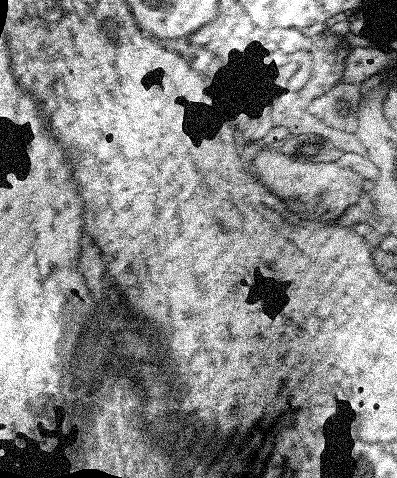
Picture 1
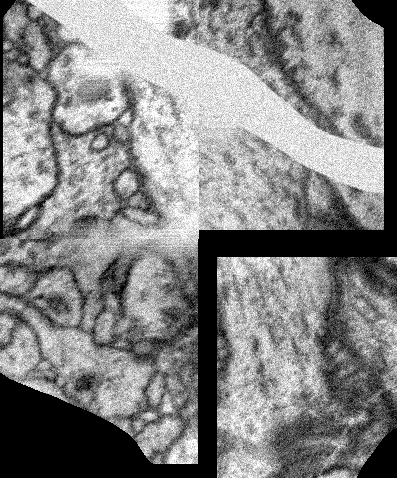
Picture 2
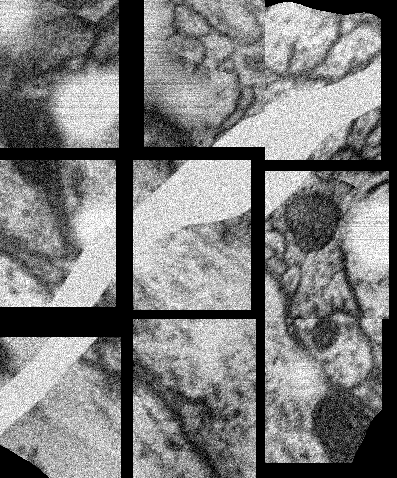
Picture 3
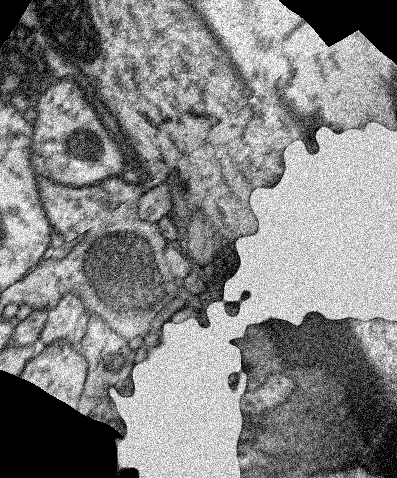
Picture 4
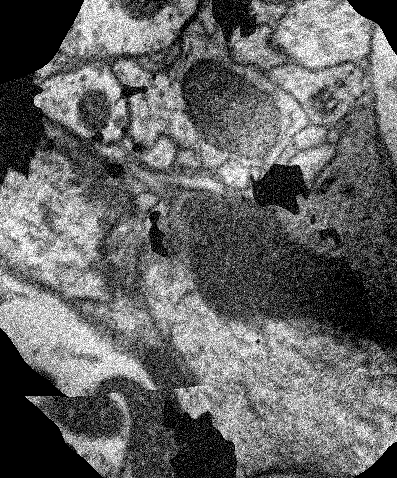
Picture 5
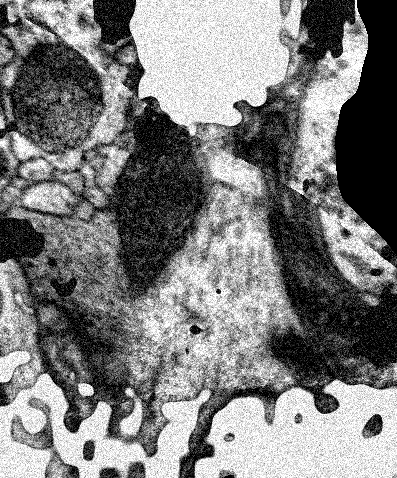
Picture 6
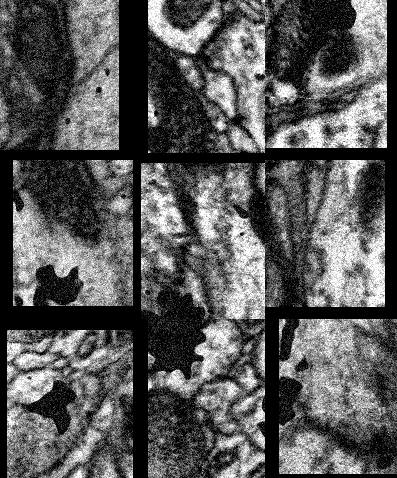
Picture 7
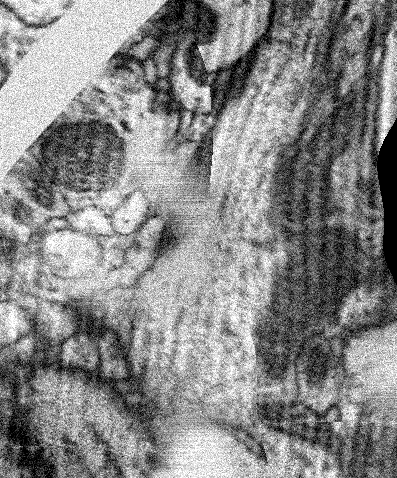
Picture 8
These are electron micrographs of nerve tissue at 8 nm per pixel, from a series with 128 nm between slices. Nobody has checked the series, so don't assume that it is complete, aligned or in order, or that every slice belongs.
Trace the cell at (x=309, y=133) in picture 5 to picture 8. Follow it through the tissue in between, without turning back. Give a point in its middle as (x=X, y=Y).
(x=90, y=221)

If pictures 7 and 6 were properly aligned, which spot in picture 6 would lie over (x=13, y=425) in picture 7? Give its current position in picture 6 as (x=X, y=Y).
(x=91, y=250)

